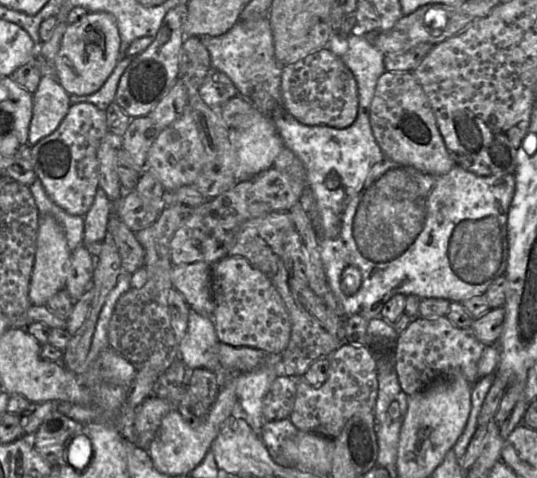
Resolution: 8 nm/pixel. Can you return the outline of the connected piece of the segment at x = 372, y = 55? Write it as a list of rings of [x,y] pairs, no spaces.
[[[333,33],[327,43],[334,54],[339,56],[344,64],[353,73],[358,86],[358,114],[355,121],[346,128],[334,128],[327,125],[305,125],[297,121],[284,108],[283,102],[278,104],[272,115],[274,122],[286,148],[290,149],[303,163],[309,185],[311,186],[320,212],[320,233],[318,253],[326,274],[329,286],[340,301],[346,316],[360,315],[367,321],[381,317],[384,304],[396,294],[417,295],[424,298],[443,298],[450,302],[462,302],[470,297],[483,295],[489,286],[500,276],[505,274],[508,255],[508,211],[515,193],[515,177],[512,174],[497,174],[492,176],[479,176],[455,165],[447,174],[432,175],[419,171],[411,166],[396,163],[382,152],[370,125],[370,106],[373,99],[375,86],[379,77],[386,71],[384,67],[385,54],[376,48],[364,35]]]

